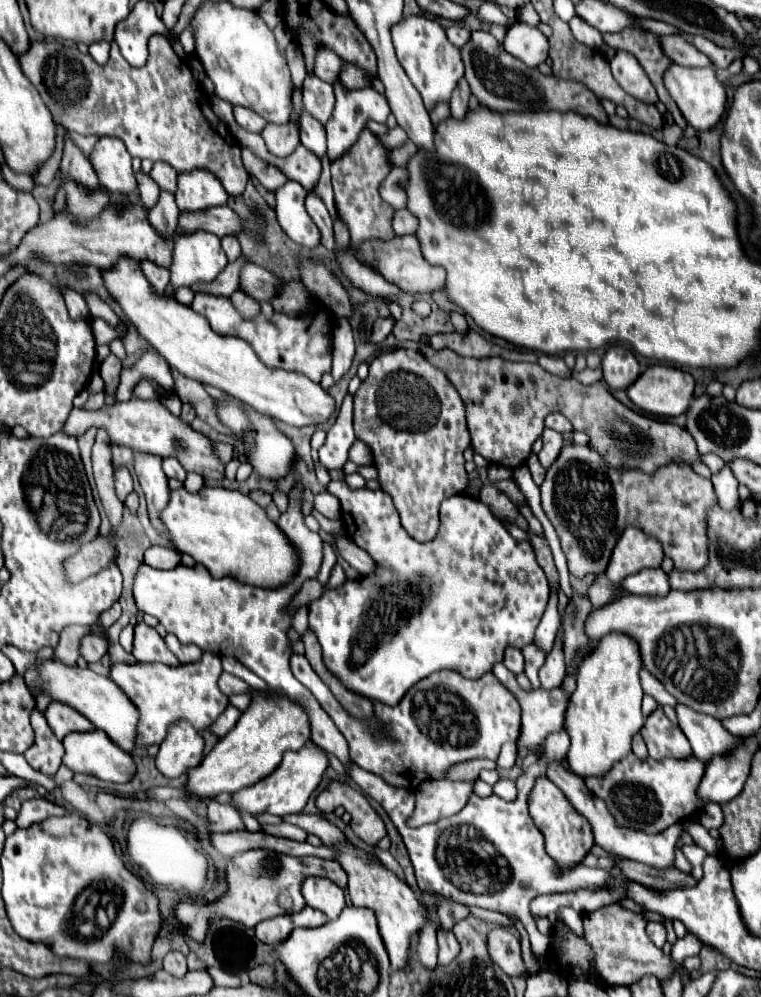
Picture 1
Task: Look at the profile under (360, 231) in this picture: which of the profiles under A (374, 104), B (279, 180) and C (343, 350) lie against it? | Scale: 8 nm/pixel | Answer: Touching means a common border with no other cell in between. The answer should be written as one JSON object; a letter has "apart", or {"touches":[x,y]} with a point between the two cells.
{"A":{"touches":[350,147]},"B":"apart","C":"apart"}

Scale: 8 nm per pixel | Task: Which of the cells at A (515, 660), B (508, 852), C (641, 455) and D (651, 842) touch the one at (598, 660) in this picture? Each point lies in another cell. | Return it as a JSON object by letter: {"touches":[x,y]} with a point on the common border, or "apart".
{"A":"apart","B":{"touches":[568,740]},"C":"apart","D":{"touches":[577,775]}}

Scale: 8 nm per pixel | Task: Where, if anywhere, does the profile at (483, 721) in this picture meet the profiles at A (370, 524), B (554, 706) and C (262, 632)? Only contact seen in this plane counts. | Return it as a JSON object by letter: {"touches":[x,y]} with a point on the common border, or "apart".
{"A":{"touches":[430,675]},"B":{"touches":[515,698]},"C":{"touches":[327,715]}}

